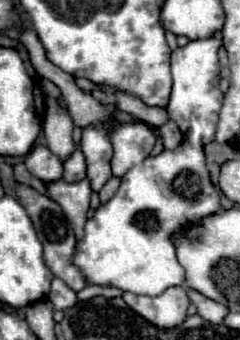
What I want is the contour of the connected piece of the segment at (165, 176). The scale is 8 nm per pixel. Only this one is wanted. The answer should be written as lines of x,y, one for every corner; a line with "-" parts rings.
221,34
217,38
207,40
191,40
187,46
173,50
171,54
171,74
173,74
173,92
167,106
169,118
181,128
183,144
177,150
163,150
159,156
149,156
145,162
133,166
123,178
117,194
107,202
101,204
93,218
87,220
85,238
77,244
77,254
73,262
81,268
85,280
89,284
101,286
115,286
121,290
129,290
133,294
147,294
157,296
171,286
181,286
185,282
185,270
177,262
175,244
171,238
179,230
187,228
187,222
199,224
205,216
217,214
221,210
219,194
211,184
209,170
205,166
203,146
213,140
215,126
219,120
219,110
223,102
223,94
219,90
219,56
217,50
221,46

